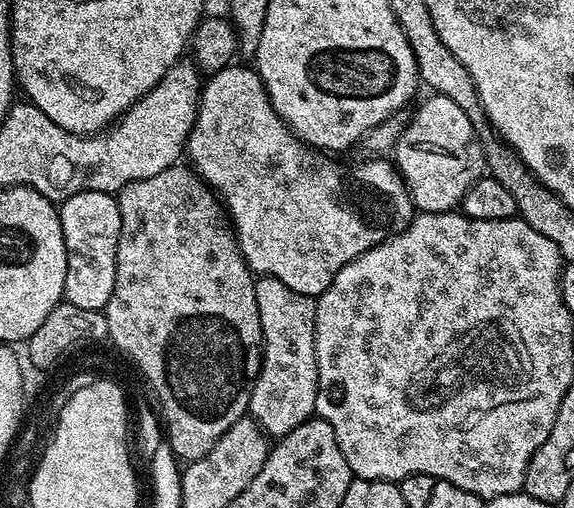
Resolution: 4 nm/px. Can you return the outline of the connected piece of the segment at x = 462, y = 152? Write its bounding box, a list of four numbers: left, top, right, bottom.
[395,94,487,214]

